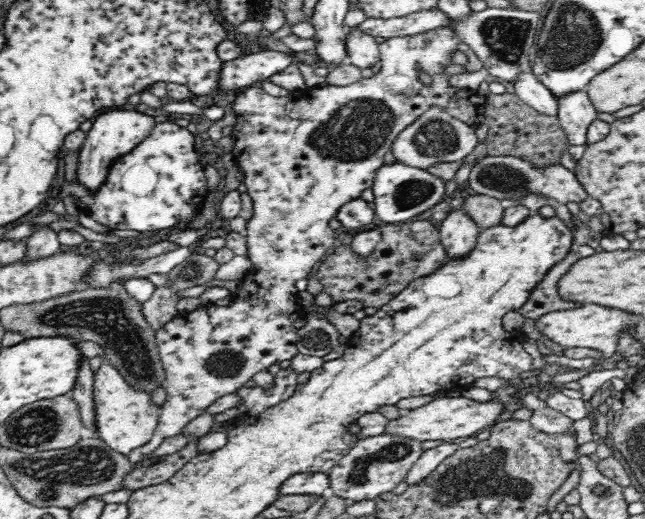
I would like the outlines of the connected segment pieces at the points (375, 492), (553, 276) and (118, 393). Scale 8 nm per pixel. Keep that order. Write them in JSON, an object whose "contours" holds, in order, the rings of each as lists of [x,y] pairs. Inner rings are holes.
{"contours":[[[[380,434],[356,441],[336,466],[333,466],[329,478],[329,495],[335,495],[347,500],[348,503],[374,501],[381,495],[391,491],[406,478],[407,472],[424,452],[420,447],[422,442],[401,436]]],[[[575,247],[570,254],[566,255],[558,264],[554,265],[551,270],[540,280],[538,286],[530,291],[527,301],[519,308],[519,313],[524,318],[536,320],[548,312],[557,310],[572,310],[582,306],[578,302],[566,302],[556,294],[558,280],[567,272],[574,261],[580,256]]],[[[105,361],[94,372],[93,397],[95,430],[110,448],[127,455],[152,438],[161,408],[152,403],[150,394],[132,390],[121,374]]]]}

